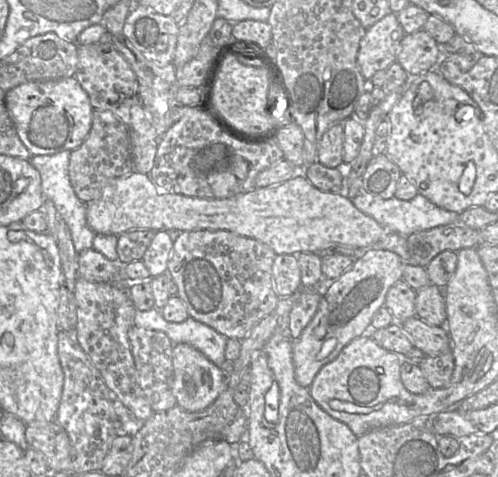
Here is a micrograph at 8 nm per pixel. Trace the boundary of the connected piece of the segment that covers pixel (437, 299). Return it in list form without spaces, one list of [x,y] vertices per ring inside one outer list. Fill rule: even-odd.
[[[430,284],[416,292],[415,317],[433,326],[445,326],[447,320],[446,305],[440,287]]]

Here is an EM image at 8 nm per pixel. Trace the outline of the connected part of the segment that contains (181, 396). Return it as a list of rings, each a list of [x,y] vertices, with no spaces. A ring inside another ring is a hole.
[[[189,344],[173,346],[172,393],[176,405],[188,412],[199,412],[210,406],[224,389],[224,379],[219,366],[211,362],[200,351]]]

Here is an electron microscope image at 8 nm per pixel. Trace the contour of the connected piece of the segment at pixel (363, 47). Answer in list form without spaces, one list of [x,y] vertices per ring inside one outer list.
[[[393,12],[366,30],[359,44],[357,64],[367,81],[379,70],[386,70],[397,62],[404,36],[405,32]]]

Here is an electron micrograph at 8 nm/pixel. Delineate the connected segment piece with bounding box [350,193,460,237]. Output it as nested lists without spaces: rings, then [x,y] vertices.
[[[361,193],[350,200],[358,210],[372,217],[381,226],[385,227],[390,232],[398,233],[404,237],[438,226],[458,223],[457,220],[460,214],[436,206],[419,193],[412,200],[407,201],[400,200],[396,197],[382,199],[367,193]]]

